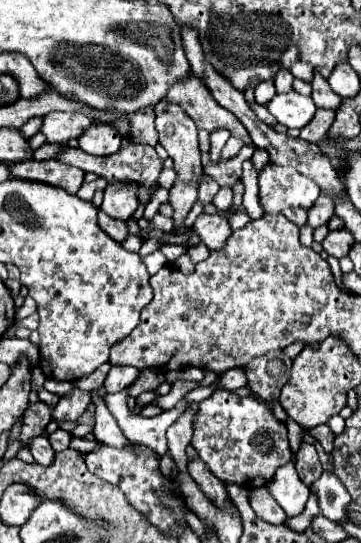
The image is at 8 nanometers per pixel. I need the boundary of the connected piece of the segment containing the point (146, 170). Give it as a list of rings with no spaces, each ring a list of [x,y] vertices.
[[[124,144],[116,154],[112,156],[92,156],[92,154],[86,154],[84,150],[80,148],[66,148],[60,152],[58,156],[60,162],[66,162],[70,166],[76,166],[84,172],[92,172],[100,178],[106,178],[108,184],[112,182],[134,182],[140,186],[138,190],[138,198],[142,204],[148,204],[152,200],[152,194],[158,190],[158,176],[164,168],[162,164],[162,158],[156,154],[156,150],[152,146],[142,146],[142,144]]]

